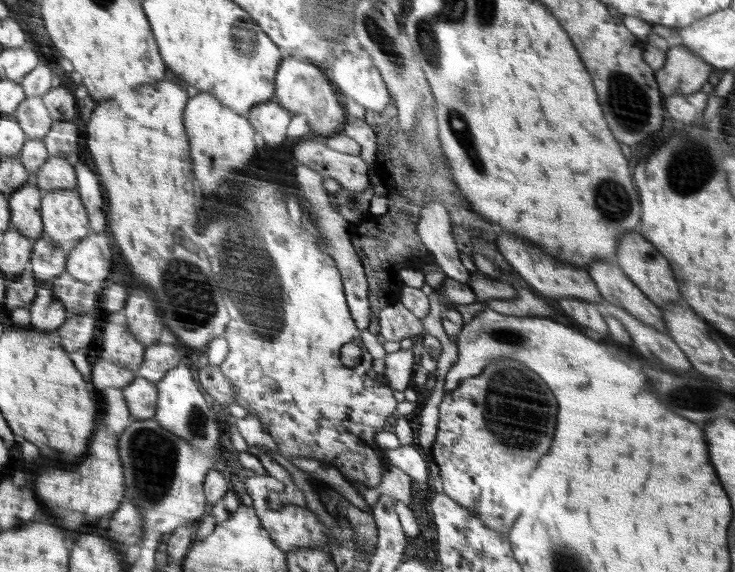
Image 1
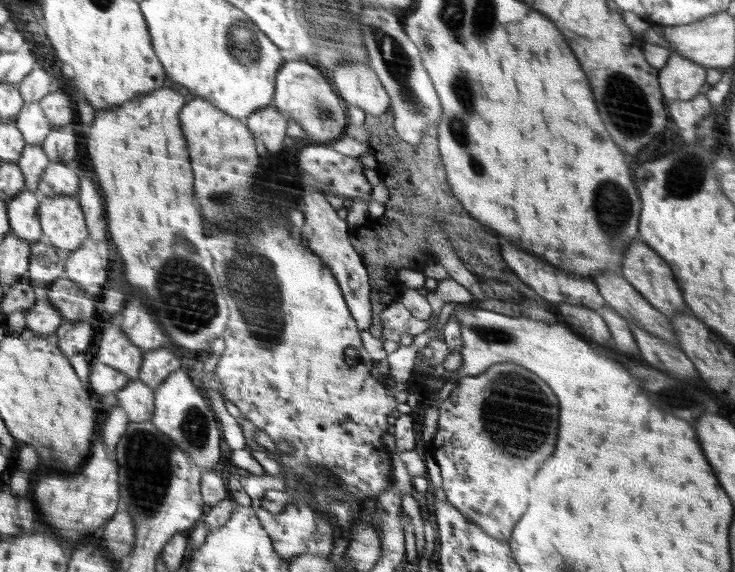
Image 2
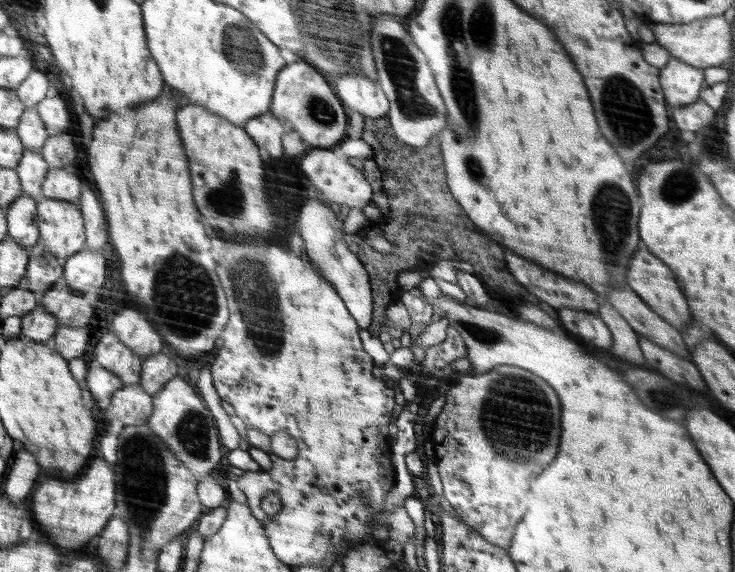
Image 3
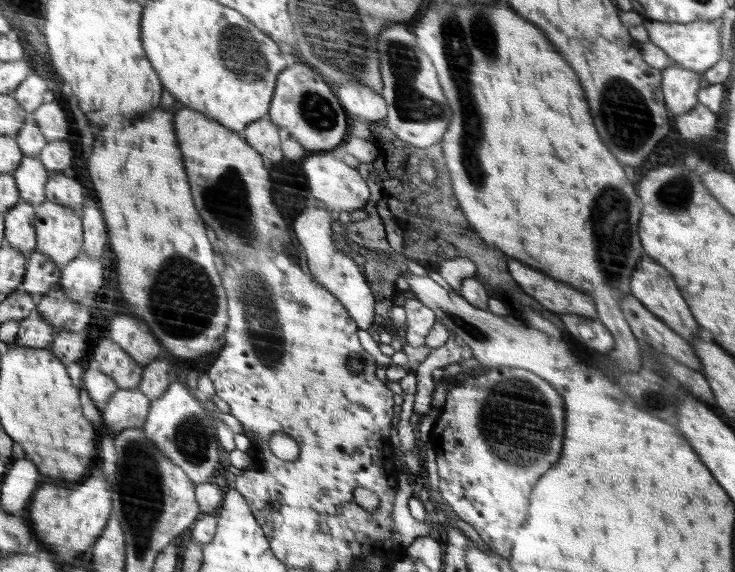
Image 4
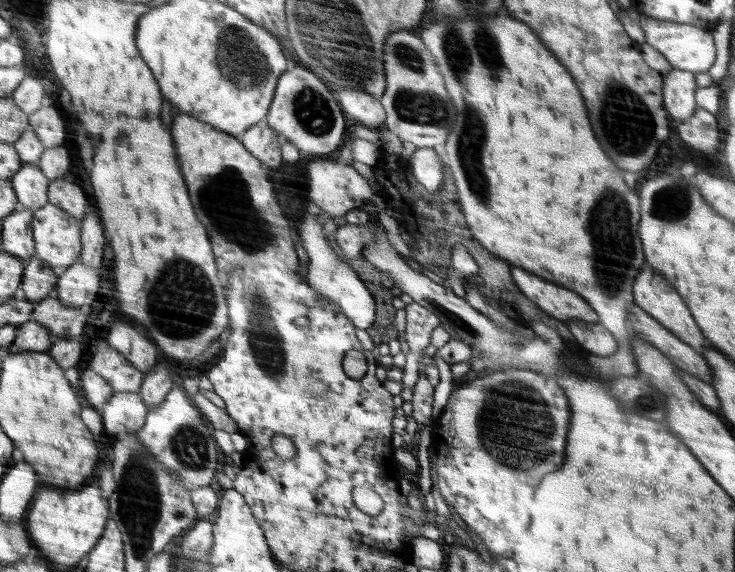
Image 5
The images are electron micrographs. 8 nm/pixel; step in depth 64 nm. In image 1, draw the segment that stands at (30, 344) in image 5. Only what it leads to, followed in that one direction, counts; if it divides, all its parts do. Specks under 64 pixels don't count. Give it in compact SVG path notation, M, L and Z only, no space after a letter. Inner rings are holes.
M53 281L39 286L37 301L31 308L30 324L42 331L56 331L69 319L66 305L56 298Z

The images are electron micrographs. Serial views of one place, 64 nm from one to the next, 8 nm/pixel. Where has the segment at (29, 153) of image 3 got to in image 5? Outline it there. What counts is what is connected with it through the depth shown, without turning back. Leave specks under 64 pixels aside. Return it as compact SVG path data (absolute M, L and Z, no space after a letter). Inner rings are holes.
M26 163L13 179L20 203L28 210L40 210L49 200L51 181L42 171L41 164Z

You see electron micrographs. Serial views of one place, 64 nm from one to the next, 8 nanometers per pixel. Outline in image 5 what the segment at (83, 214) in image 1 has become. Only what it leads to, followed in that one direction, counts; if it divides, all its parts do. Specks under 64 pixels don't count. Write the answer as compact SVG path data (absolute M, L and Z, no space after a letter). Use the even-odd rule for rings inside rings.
M52 203L35 215L36 255L58 271L74 266L83 253L83 222Z

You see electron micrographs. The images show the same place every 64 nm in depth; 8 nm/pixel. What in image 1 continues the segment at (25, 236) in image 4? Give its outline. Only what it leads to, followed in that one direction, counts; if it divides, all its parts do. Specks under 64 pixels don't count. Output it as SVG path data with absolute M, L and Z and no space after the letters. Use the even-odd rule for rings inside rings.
M33 183L25 185L10 197L13 210L12 226L34 241L39 241L46 234L42 214L44 197L38 184Z

